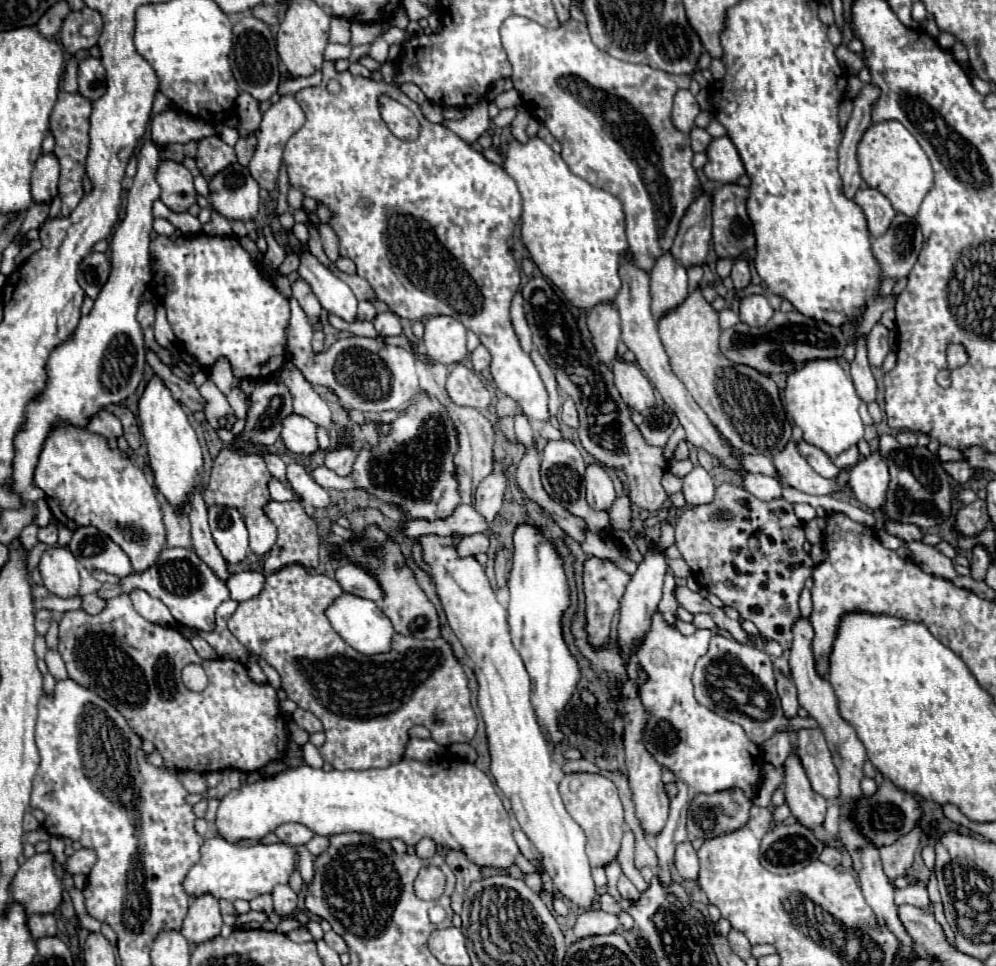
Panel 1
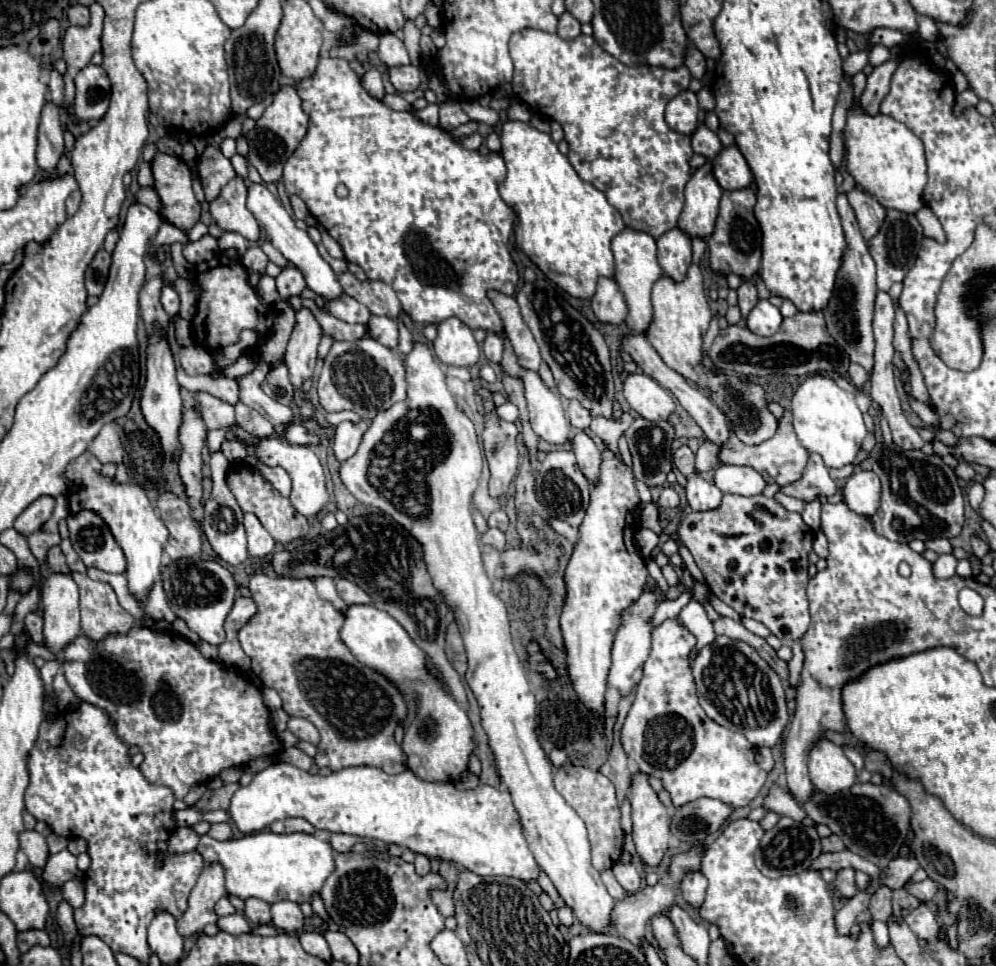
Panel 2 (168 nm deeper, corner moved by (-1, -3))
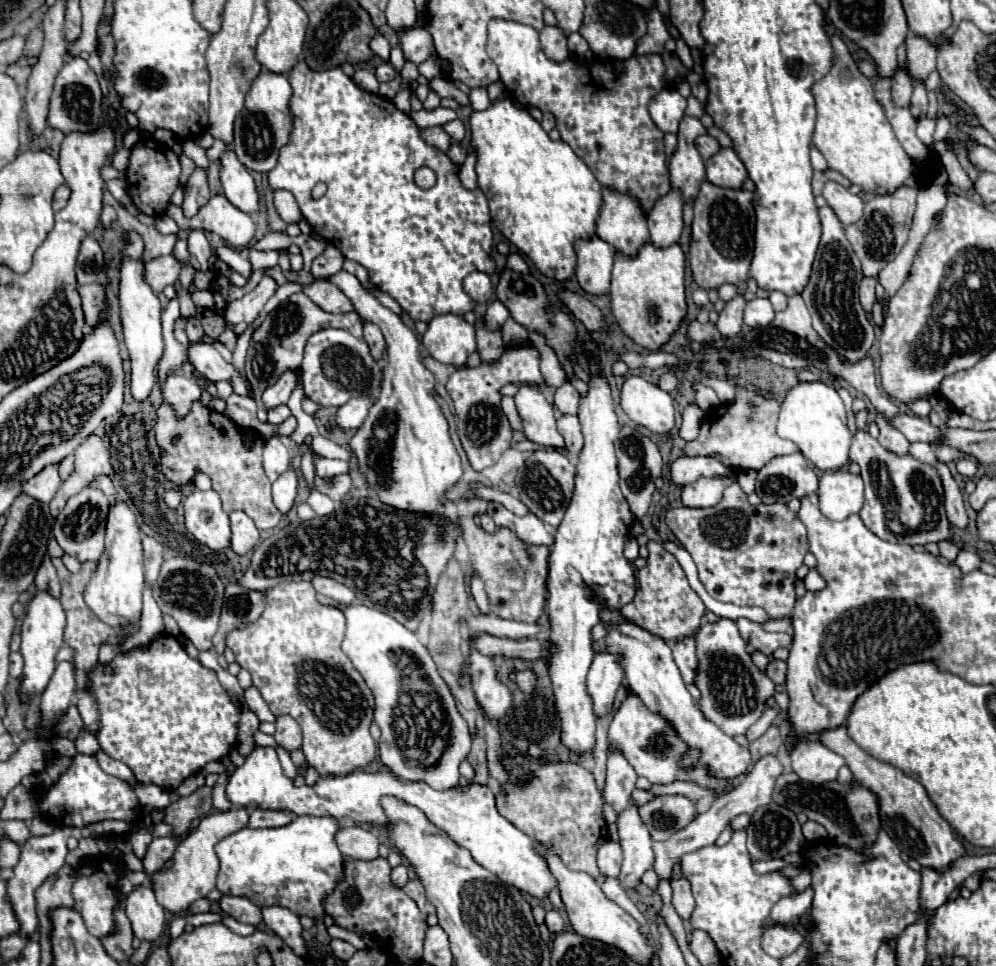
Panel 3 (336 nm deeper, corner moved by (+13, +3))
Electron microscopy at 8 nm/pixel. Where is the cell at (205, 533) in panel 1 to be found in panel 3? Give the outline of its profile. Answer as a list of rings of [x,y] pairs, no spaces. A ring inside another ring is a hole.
[[[170,373],[166,377],[166,383],[164,383],[164,401],[172,403],[172,407],[178,411],[178,415],[186,415],[192,407],[192,403],[200,397],[200,387],[196,387],[192,383],[192,379],[184,377],[184,375],[178,375],[178,373]]]

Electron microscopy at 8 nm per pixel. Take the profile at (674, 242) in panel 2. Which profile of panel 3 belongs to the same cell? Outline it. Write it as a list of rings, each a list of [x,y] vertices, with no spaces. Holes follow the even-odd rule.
[[[670,189],[664,197],[660,197],[654,207],[648,213],[648,229],[650,229],[650,241],[658,247],[668,247],[672,243],[678,243],[682,233],[682,207],[684,199],[678,189]]]

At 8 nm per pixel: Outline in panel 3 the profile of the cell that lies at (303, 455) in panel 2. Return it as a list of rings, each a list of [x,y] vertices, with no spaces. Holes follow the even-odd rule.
[[[286,471],[284,475],[278,477],[278,481],[272,483],[274,505],[278,507],[280,513],[288,513],[290,507],[294,505],[296,487],[298,487],[298,475],[296,475],[296,471]]]

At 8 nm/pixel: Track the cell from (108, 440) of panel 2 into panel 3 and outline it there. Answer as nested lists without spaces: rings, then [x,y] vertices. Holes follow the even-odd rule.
[[[90,435],[76,451],[76,467],[70,473],[70,477],[64,481],[64,485],[60,487],[60,491],[56,493],[56,497],[50,501],[50,513],[54,517],[60,515],[60,511],[64,509],[66,501],[80,493],[84,487],[88,487],[96,477],[100,475],[110,475],[112,465],[110,465],[110,455],[108,449],[104,445],[104,441],[96,435]]]

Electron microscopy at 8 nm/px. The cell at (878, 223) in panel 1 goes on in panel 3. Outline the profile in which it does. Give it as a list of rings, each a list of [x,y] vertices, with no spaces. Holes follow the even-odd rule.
[[[826,181],[822,195],[826,203],[832,207],[832,211],[836,213],[836,217],[842,221],[842,225],[852,225],[862,217],[862,209],[864,209],[862,197],[852,195],[836,181]]]

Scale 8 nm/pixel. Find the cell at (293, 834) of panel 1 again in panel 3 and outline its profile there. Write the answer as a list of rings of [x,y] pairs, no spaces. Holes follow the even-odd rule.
[[[256,807],[250,811],[250,823],[248,827],[258,829],[258,827],[282,827],[288,825],[294,819],[292,813],[288,811],[272,811],[272,809],[260,809]]]

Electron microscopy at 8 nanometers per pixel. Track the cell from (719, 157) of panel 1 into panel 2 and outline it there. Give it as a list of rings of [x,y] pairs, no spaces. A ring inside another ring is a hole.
[[[736,145],[724,147],[710,163],[722,189],[744,189],[752,183],[752,171]]]

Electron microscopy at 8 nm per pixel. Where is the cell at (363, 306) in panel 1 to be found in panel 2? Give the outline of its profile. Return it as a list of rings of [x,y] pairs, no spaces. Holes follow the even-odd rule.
[[[342,295],[338,301],[328,301],[328,311],[346,323],[366,325],[370,319],[370,311],[350,295]]]

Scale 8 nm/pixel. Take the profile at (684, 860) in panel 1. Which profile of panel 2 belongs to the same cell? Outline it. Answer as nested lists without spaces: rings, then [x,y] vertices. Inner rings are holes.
[[[688,871],[680,883],[680,891],[684,895],[684,901],[692,907],[700,907],[706,895],[706,877],[700,871]]]

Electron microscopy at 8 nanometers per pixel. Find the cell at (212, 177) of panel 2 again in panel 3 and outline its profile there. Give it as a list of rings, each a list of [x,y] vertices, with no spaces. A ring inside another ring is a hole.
[[[196,169],[184,189],[184,203],[182,203],[182,211],[184,217],[194,217],[198,213],[200,207],[204,207],[210,199],[210,189],[208,189],[208,179],[206,179],[206,171]]]

